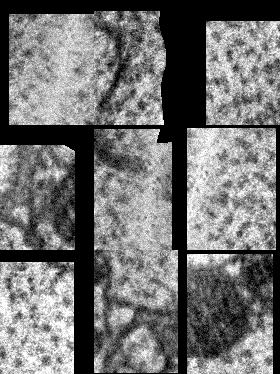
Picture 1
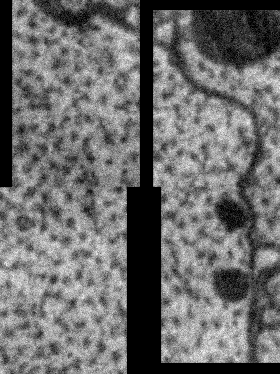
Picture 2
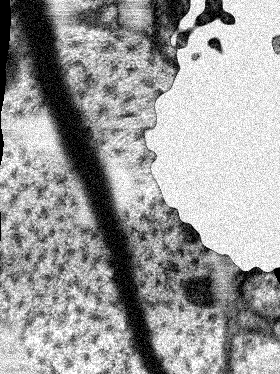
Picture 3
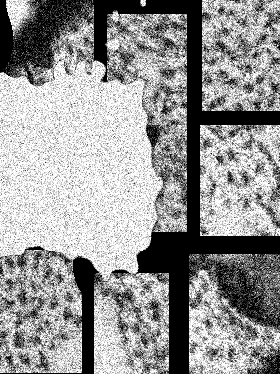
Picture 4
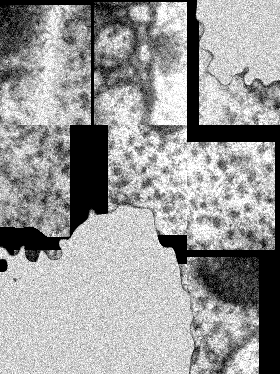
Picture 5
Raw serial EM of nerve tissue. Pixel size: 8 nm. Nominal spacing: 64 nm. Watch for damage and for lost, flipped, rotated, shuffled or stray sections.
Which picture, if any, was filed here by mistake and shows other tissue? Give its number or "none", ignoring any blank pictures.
none

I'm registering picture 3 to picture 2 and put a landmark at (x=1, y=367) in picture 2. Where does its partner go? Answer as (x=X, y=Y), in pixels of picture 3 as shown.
(x=54, y=355)

